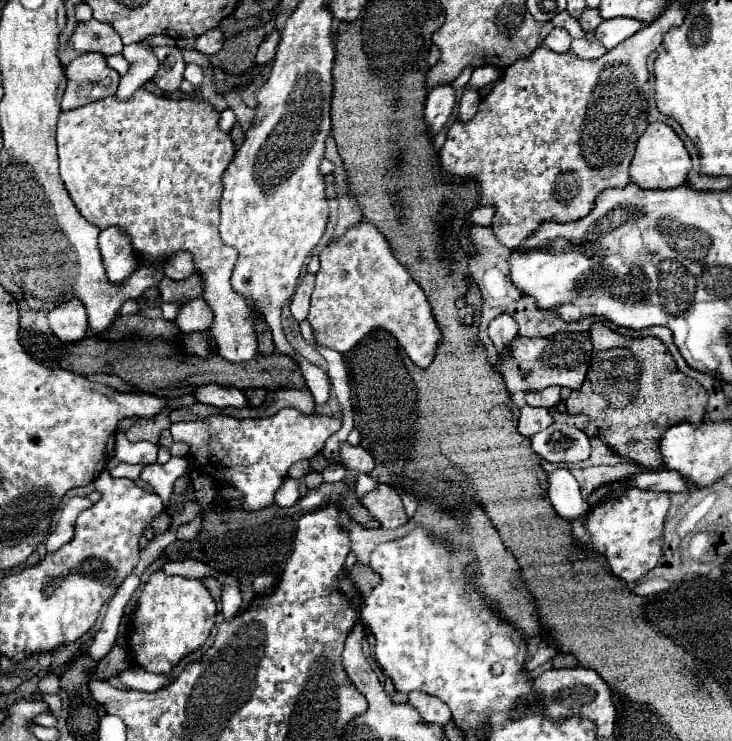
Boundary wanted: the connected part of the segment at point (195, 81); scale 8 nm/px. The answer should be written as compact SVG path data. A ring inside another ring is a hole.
M194 63L186 65L186 71L184 71L184 79L190 81L194 87L200 87L202 85L202 69Z

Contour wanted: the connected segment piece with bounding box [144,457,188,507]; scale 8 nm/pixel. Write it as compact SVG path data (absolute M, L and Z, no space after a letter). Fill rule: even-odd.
M172 457L166 465L152 463L152 465L144 467L144 481L154 487L156 495L162 497L162 503L168 507L174 481L176 481L180 475L184 475L186 471L188 471L186 459L184 459L184 457Z

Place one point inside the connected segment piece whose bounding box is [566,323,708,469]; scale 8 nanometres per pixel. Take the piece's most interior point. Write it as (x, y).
(633, 391)

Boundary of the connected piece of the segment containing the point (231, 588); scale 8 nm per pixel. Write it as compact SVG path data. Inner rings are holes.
M226 573L226 581L222 583L222 613L224 619L230 619L236 615L242 603L240 593L240 579L234 573Z

